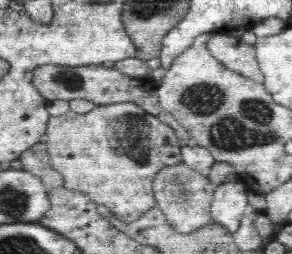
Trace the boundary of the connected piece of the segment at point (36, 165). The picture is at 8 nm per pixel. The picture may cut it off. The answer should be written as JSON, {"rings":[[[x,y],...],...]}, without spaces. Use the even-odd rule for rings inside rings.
{"rings":[[[45,135],[39,142],[36,142],[31,148],[21,153],[18,158],[23,166],[23,170],[38,177],[45,186],[45,191],[51,191],[55,187],[64,185],[64,180],[53,169],[49,153],[47,153],[47,143],[45,143]]]}

